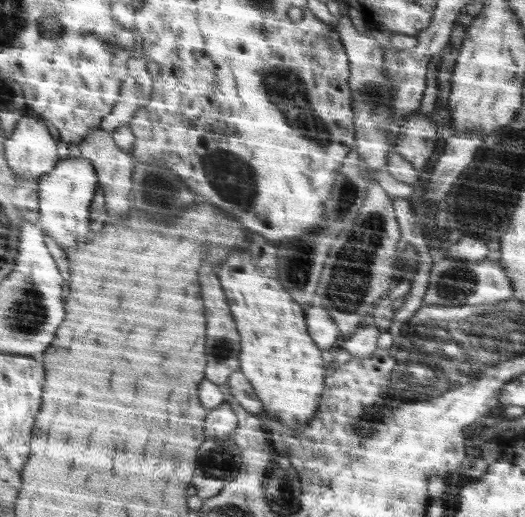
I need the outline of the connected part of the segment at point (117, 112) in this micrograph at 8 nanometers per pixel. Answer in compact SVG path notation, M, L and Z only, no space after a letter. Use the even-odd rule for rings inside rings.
M140 55L138 59L130 59L128 65L128 77L125 86L122 87L122 98L117 103L114 111L104 119L102 130L114 133L120 127L129 126L130 120L140 107L148 104L152 95L152 75L148 73L148 57Z

